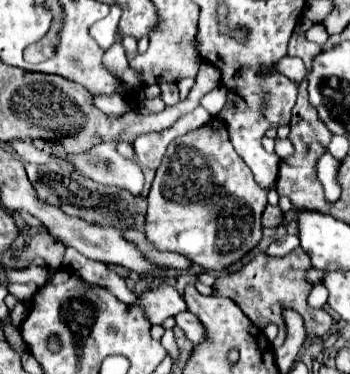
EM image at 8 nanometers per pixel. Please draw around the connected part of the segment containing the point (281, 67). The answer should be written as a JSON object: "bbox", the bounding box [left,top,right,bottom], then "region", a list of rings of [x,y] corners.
{"bbox":[276,57,306,83],"region":[[[284,57],[284,59],[280,59],[280,63],[276,63],[276,69],[278,69],[278,73],[284,73],[294,83],[300,83],[300,79],[306,77],[306,67],[300,59]]]}

